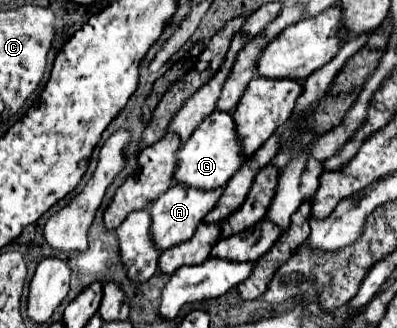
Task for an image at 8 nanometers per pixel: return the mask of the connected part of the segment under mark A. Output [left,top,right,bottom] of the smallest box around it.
[149,183,223,251]

